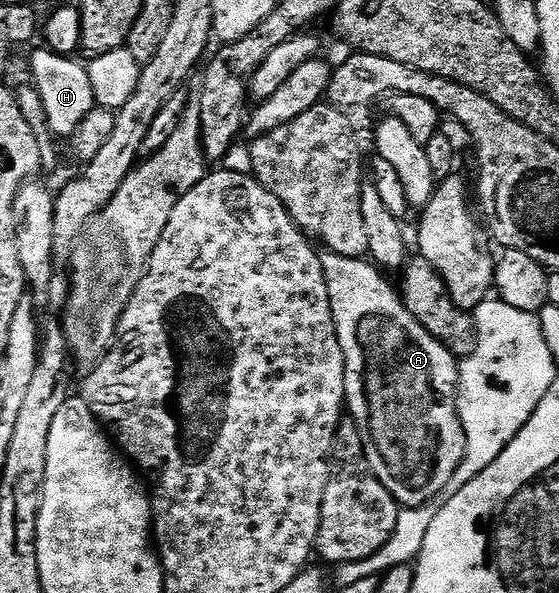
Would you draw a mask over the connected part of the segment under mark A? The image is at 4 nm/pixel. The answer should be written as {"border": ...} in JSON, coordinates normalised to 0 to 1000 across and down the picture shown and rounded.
{"border":[[[578,423],[574,435],[587,503],[594,509],[594,536],[601,543],[608,590],[615,590],[617,686],[624,707],[644,725],[651,766],[673,806],[680,806],[714,852],[750,857],[782,840],[794,820],[801,820],[834,764],[830,718],[819,703],[821,609],[730,530],[714,487],[707,481],[703,486],[660,437],[615,435],[587,423]]]}

